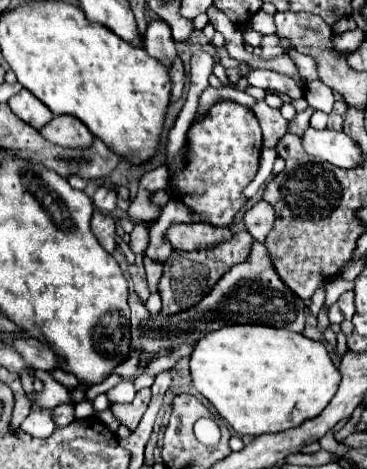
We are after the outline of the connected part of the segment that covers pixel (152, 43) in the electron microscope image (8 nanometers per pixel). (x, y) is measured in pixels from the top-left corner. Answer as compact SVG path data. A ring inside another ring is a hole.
M155 19L149 23L145 37L143 37L143 49L147 51L147 55L151 55L153 59L161 61L167 67L169 79L173 85L171 99L179 99L181 91L183 91L183 83L185 83L185 71L183 71L183 63L175 51L175 43L173 43L167 21Z

